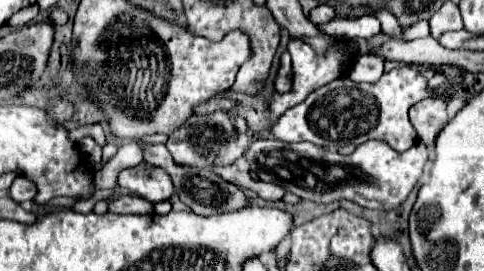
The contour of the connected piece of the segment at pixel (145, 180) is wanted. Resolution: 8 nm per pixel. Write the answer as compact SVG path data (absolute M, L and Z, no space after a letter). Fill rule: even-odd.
M139 164L123 170L119 174L119 186L129 188L133 194L145 198L151 204L169 200L169 196L173 194L173 184L169 174L149 164Z

